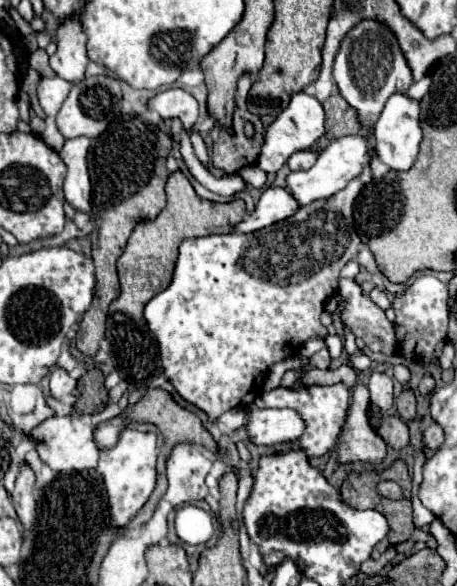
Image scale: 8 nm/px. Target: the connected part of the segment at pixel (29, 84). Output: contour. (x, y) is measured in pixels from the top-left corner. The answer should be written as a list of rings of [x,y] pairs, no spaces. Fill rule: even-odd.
[[[29,68],[29,70],[25,70],[25,74],[22,76],[20,81],[20,89],[29,95],[34,112],[40,118],[45,119],[46,115],[43,112],[37,97],[37,87],[39,82],[41,82],[39,72],[37,72],[37,70],[33,70],[33,68]]]

